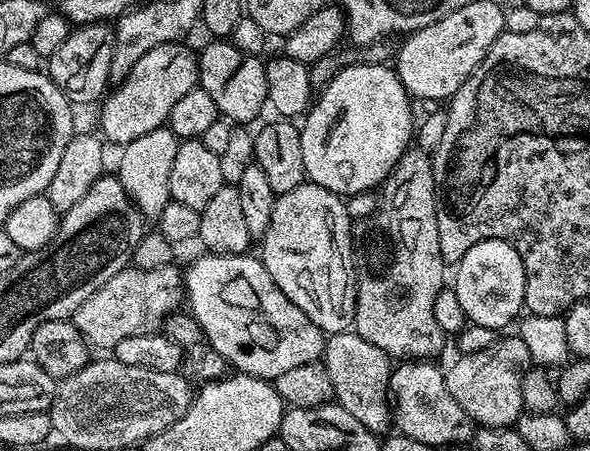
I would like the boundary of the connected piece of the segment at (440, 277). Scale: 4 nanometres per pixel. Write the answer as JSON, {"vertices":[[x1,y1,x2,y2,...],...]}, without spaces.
{"vertices":[[410,149,397,162,383,184,383,198,366,219,353,223,353,254,357,304,353,327,363,341,379,345,383,353,397,361,432,360,445,347,447,336,435,321,435,297,446,286,447,264,439,253,437,190,433,180,433,160,420,149]]}

